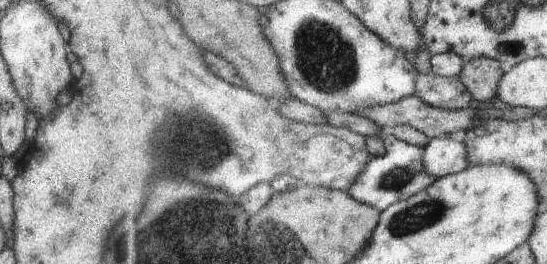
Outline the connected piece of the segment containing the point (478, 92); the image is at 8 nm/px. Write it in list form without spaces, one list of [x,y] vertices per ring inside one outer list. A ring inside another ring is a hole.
[[[491,58],[467,60],[460,80],[467,86],[476,102],[486,103],[500,94],[501,82],[507,68]]]

